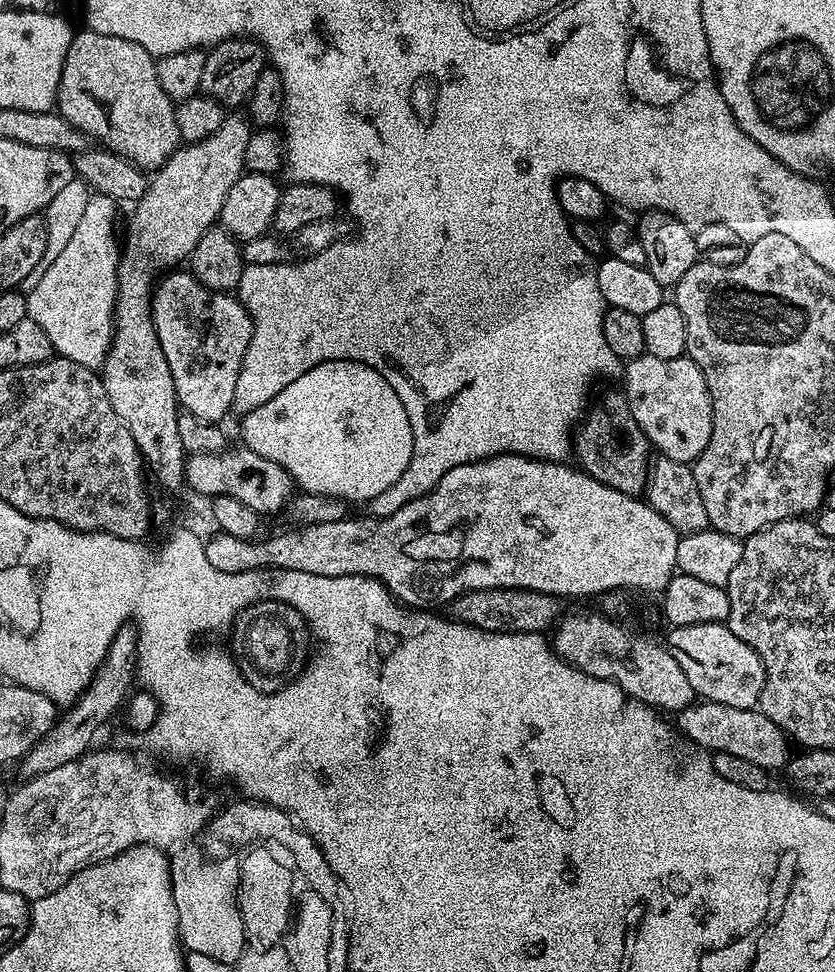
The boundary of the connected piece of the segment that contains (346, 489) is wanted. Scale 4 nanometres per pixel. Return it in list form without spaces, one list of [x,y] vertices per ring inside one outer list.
[[[323,360],[318,366],[306,370],[290,386],[278,390],[270,402],[262,402],[254,410],[243,413],[243,447],[278,462],[282,470],[292,475],[295,487],[301,493],[314,496],[338,496],[345,501],[371,500],[382,490],[394,486],[410,466],[414,454],[414,434],[402,398],[394,394],[394,386],[370,366],[353,360]]]

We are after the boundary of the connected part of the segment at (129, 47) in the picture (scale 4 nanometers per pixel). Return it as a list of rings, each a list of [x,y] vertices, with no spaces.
[[[91,30],[77,31],[73,35],[70,42],[70,50],[66,50],[66,62],[62,66],[62,78],[58,86],[58,94],[56,95],[56,103],[61,116],[66,118],[66,122],[70,122],[70,126],[74,126],[78,130],[87,132],[89,137],[97,145],[103,146],[109,152],[117,152],[122,158],[126,158],[131,164],[136,164],[145,170],[155,170],[164,165],[167,160],[176,153],[176,149],[181,147],[182,141],[178,134],[178,122],[176,121],[176,104],[166,94],[166,90],[162,90],[162,82],[158,82],[158,74],[156,73],[156,60],[146,50],[142,50],[142,46],[138,46],[138,42],[126,42],[126,38],[114,38],[110,34],[98,34]]]

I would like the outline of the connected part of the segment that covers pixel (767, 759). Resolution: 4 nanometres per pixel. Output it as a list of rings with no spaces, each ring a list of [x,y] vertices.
[[[713,700],[693,702],[689,708],[675,713],[674,724],[685,738],[692,740],[710,754],[735,754],[737,758],[747,758],[757,766],[769,770],[783,769],[794,755],[793,749],[788,749],[789,736],[756,708],[722,706]]]

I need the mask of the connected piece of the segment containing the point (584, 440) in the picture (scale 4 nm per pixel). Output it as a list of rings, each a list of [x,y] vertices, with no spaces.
[[[623,391],[608,392],[591,401],[574,433],[574,460],[576,456],[575,463],[583,471],[622,494],[640,498],[645,495],[648,486],[648,452],[648,440],[638,422],[634,422],[634,414],[630,414]]]

